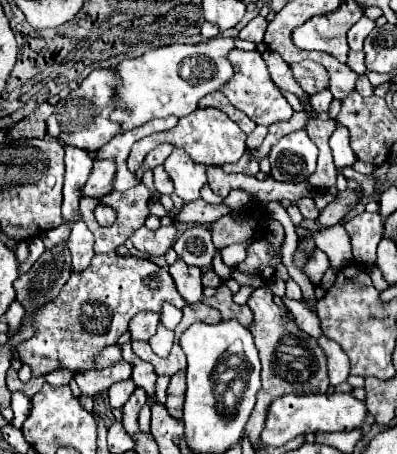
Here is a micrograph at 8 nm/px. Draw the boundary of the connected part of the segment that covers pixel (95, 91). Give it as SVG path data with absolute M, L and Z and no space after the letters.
M108 69L92 71L78 89L70 91L66 99L60 99L54 105L54 113L48 117L48 135L60 141L62 145L78 147L84 151L96 151L104 147L120 129L118 123L112 123L108 115L114 111L114 91L118 85L118 77Z

